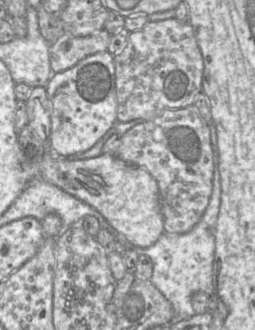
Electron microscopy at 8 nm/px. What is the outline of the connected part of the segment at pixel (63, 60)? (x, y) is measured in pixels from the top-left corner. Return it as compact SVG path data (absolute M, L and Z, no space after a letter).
M105 29L86 37L77 37L63 32L54 43L50 44L52 72L65 71L87 56L106 51L110 37L111 34Z

